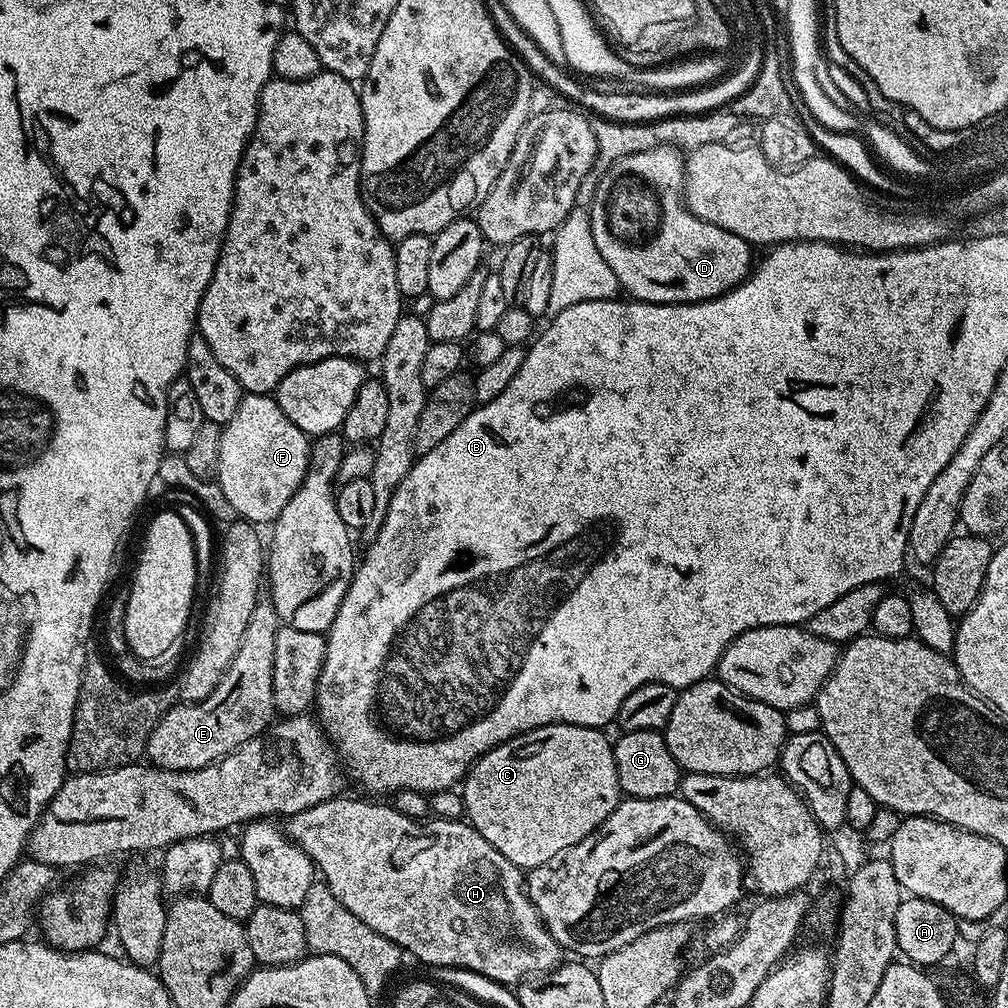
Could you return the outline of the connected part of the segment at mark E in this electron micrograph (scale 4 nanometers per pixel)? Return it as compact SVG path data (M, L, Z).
M258 602L254 606L254 614L250 618L250 626L246 626L246 634L242 638L242 646L238 654L234 654L234 662L226 670L226 674L214 686L214 694L202 698L196 704L177 703L165 712L156 724L155 730L148 739L147 759L157 768L185 772L198 770L202 766L229 756L234 749L242 746L250 738L261 735L273 723L276 703L274 702L274 638L278 638L281 627L280 619L271 602Z

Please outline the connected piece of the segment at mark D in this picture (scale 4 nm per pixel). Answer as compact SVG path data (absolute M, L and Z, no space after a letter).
M664 144L654 150L642 150L642 154L618 158L603 169L601 176L604 177L596 180L596 193L588 209L594 246L598 246L602 258L606 258L606 266L614 270L621 289L631 299L644 300L647 304L698 304L701 300L712 300L736 288L753 271L753 245L738 238L738 234L730 234L730 230L722 230L698 218L683 203L663 204L648 185L648 176L644 172L680 174L684 170L685 159L685 153L679 147Z

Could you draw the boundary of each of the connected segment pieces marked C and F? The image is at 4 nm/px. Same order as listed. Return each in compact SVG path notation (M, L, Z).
M547 724L541 728L524 732L504 744L499 744L497 748L492 748L486 755L479 756L472 763L472 767L469 768L467 776L462 781L464 816L467 823L471 824L474 830L478 830L478 834L482 834L482 838L486 838L486 842L490 842L490 846L494 846L494 850L498 850L498 854L510 858L510 862L514 862L514 866L518 866L521 870L531 870L542 866L546 862L550 862L550 858L554 858L554 854L582 842L582 838L586 838L591 832L599 828L600 823L620 805L622 799L618 770L614 766L613 741L607 740L603 736L604 734L598 728L574 726L573 724Z
M250 392L238 402L234 418L221 427L215 481L241 521L268 526L302 486L311 456L310 437L282 414L275 395Z

